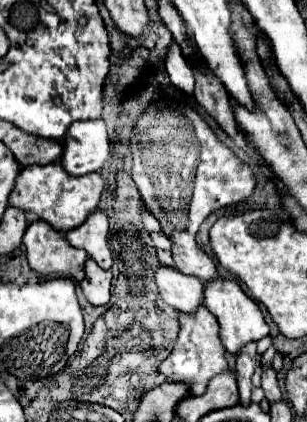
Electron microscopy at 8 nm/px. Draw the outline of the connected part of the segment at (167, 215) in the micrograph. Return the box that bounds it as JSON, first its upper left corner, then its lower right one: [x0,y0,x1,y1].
[131,103,255,283]

